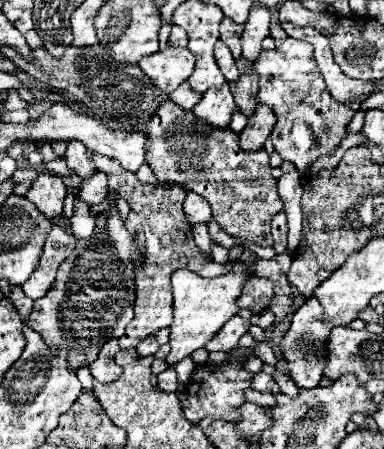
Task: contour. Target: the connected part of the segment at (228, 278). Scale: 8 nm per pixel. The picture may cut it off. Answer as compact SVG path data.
M236 262L226 274L220 274L216 278L194 278L192 284L178 284L178 270L172 274L172 290L174 290L174 322L170 326L170 344L172 350L166 356L168 364L174 364L186 356L190 356L194 350L204 348L212 336L232 318L238 314L236 298L240 296L244 284L252 278L252 272L246 264Z

